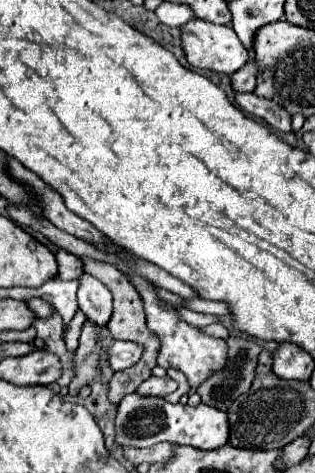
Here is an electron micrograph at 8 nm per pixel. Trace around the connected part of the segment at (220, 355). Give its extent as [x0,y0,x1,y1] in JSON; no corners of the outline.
[127,274,227,388]

